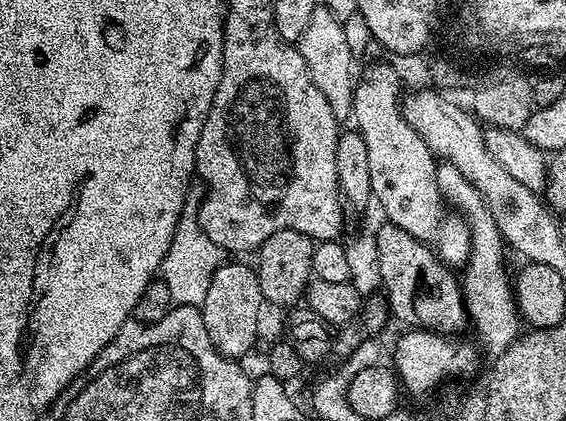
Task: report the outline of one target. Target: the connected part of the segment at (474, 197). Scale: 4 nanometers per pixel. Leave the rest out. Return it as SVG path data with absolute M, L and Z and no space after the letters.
M443 164L437 173L437 186L440 187L443 200L456 210L466 221L470 233L469 259L463 266L460 277L462 296L465 299L467 316L476 325L476 333L480 336L484 347L483 354L487 358L499 357L507 350L520 333L520 318L514 302L510 277L504 267L505 241L489 212L482 194L461 175L460 171L450 164Z

